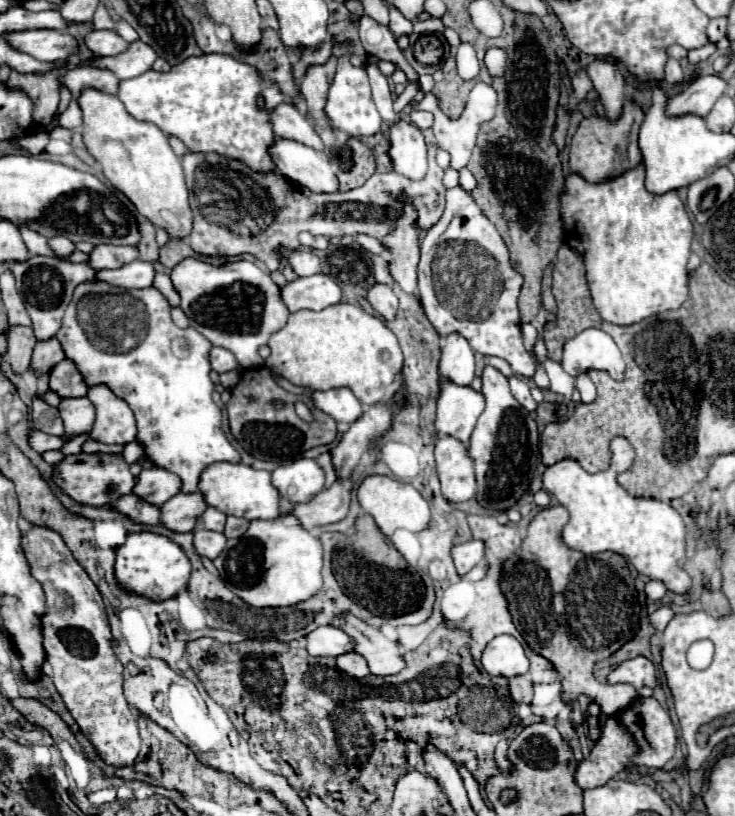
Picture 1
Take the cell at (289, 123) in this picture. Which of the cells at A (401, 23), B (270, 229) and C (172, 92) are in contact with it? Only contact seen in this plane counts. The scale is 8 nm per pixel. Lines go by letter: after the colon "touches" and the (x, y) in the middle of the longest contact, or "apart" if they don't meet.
A: apart
B: apart
C: touches (269, 117)

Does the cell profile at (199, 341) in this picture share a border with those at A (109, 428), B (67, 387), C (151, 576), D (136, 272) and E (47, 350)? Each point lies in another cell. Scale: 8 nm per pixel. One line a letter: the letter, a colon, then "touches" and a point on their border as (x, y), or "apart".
A: touches (124, 401)
B: touches (78, 371)
C: apart
D: touches (120, 286)
E: touches (60, 347)

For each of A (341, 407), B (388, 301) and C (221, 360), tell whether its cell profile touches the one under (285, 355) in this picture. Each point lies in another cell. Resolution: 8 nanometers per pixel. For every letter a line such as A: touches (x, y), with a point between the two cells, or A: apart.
A: touches (340, 387)
B: touches (378, 315)
C: apart

